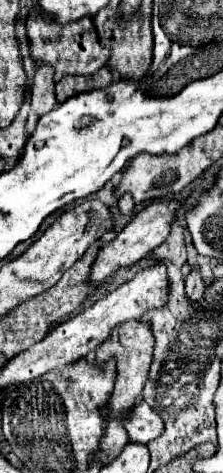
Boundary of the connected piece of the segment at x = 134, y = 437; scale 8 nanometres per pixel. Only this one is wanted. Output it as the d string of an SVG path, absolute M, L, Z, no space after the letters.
M145 401L137 403L131 415L123 423L129 435L129 441L135 441L135 443L145 445L163 433L163 419Z

